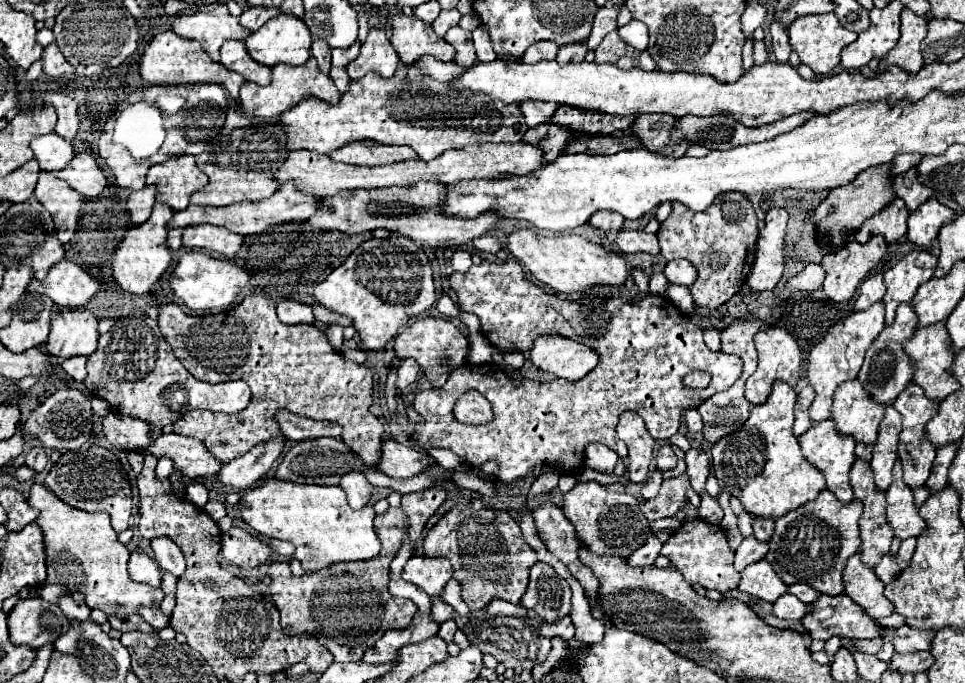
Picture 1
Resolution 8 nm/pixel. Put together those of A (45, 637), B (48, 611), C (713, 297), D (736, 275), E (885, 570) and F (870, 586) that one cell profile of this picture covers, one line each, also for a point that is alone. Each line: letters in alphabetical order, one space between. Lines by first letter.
A B
C D
E
F

